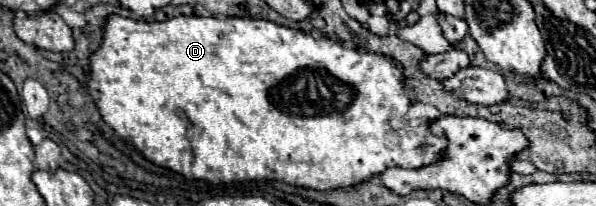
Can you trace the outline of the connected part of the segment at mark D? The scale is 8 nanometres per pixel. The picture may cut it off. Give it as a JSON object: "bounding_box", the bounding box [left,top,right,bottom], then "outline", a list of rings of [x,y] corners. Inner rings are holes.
{"bounding_box":[88,16,448,190],"outline":[[[108,16],[104,24],[104,42],[90,56],[90,78],[88,90],[98,106],[100,116],[106,124],[110,124],[116,134],[124,140],[132,140],[138,152],[146,156],[146,160],[170,168],[174,172],[184,174],[186,178],[206,180],[212,184],[230,184],[230,182],[250,182],[250,180],[276,180],[290,186],[310,188],[310,190],[348,190],[356,188],[372,178],[378,178],[388,168],[408,168],[418,170],[420,166],[430,166],[432,162],[440,162],[444,158],[444,150],[448,150],[448,142],[444,138],[432,134],[428,130],[430,118],[408,120],[400,128],[394,130],[394,120],[398,112],[406,112],[406,106],[414,102],[408,94],[408,86],[404,82],[404,72],[400,64],[384,54],[362,52],[356,48],[346,48],[338,40],[330,38],[312,38],[312,34],[294,30],[288,26],[274,24],[270,20],[256,20],[248,16],[236,18],[202,18],[202,16],[176,16],[164,22],[138,22],[122,16]]]}

